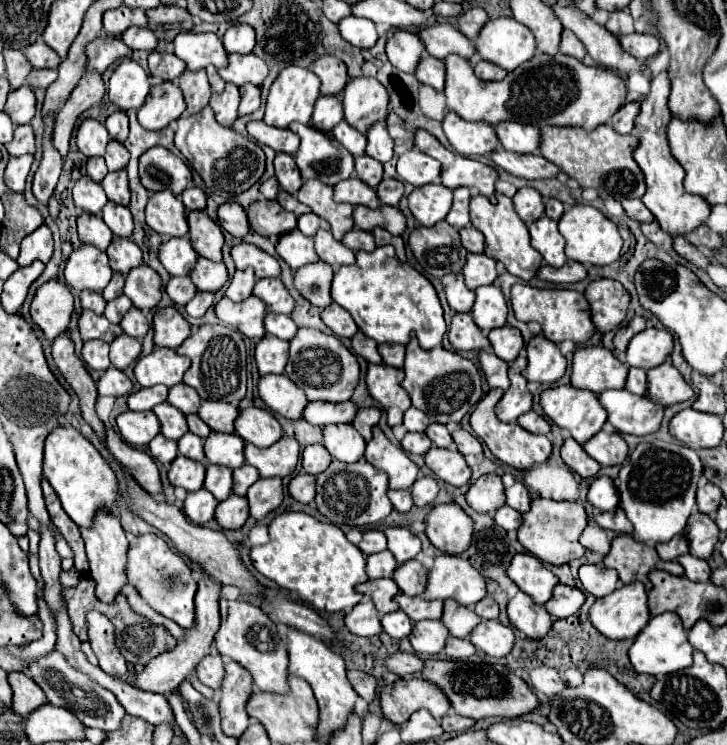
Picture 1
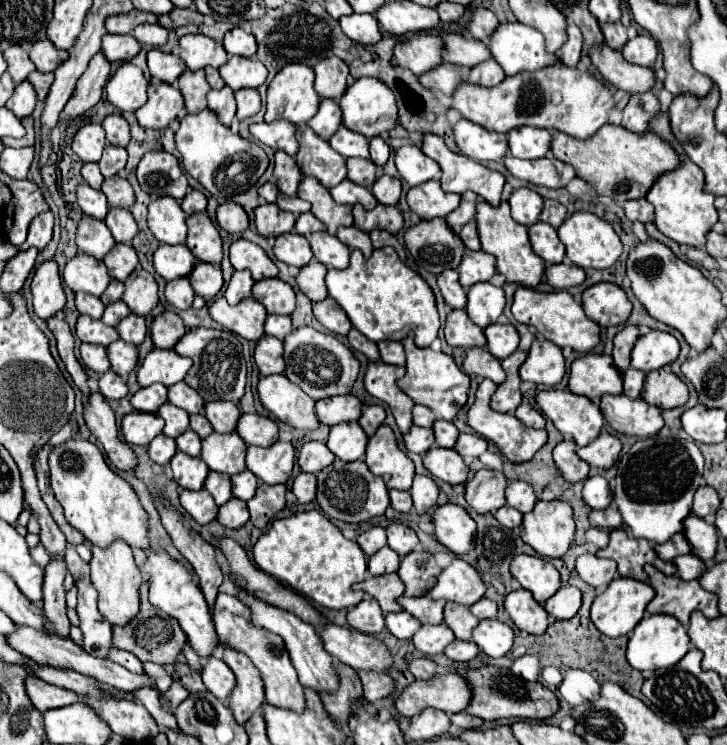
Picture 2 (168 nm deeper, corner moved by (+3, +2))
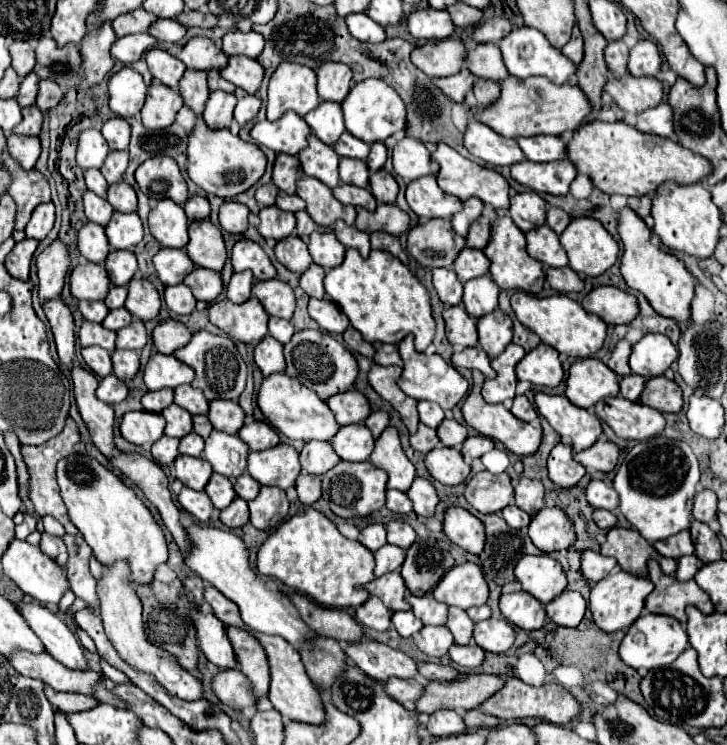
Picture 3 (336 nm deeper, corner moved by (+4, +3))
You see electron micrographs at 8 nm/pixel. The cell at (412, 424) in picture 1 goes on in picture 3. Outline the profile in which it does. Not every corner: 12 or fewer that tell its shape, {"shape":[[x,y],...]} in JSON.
{"shape":[[418,401],[420,421],[436,429],[446,413],[432,401]]}

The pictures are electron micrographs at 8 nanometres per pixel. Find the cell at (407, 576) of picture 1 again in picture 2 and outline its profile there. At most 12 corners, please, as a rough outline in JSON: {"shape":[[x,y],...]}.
{"shape":[[413,550],[397,574],[405,596],[435,586],[439,566],[431,554]]}

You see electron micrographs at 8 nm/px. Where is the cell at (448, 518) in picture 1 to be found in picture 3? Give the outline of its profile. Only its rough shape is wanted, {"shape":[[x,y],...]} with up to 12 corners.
{"shape":[[448,507],[444,533],[468,553],[484,549],[484,523],[462,507]]}

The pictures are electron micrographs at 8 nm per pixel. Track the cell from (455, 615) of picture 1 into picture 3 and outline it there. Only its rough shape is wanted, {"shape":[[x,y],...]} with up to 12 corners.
{"shape":[[450,607],[446,627],[454,643],[472,641],[474,623],[464,609]]}

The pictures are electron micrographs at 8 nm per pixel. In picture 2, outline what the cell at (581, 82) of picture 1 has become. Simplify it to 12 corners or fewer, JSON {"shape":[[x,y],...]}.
{"shape":[[561,62],[493,88],[461,80],[451,108],[487,130],[593,136],[617,100]]}

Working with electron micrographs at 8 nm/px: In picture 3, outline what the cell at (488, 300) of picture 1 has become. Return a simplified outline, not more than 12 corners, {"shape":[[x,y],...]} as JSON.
{"shape":[[490,275],[464,283],[464,309],[474,319],[498,307]]}

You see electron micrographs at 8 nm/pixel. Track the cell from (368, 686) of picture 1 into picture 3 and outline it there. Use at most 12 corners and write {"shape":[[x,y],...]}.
{"shape":[[388,679],[386,693],[398,703],[414,703],[424,685],[414,679]]}

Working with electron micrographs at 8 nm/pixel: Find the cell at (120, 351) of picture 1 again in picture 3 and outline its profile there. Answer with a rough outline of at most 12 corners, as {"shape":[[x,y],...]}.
{"shape":[[136,351],[112,353],[114,375],[122,381],[136,377],[140,361]]}

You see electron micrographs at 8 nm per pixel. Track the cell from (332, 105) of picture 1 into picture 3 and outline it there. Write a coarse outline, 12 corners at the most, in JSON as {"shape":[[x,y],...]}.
{"shape":[[322,101],[304,119],[312,133],[334,145],[344,133],[338,103]]}

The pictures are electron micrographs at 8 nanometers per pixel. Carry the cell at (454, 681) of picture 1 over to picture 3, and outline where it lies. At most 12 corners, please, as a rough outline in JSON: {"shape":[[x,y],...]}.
{"shape":[[516,677],[480,705],[500,719],[566,725],[582,705],[562,685]]}

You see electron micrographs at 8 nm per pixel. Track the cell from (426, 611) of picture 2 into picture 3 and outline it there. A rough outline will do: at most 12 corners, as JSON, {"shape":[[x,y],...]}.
{"shape":[[408,593],[414,615],[424,625],[444,625],[448,605]]}

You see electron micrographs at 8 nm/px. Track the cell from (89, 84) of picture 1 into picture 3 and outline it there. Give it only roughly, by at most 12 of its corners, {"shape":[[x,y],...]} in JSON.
{"shape":[[112,23],[92,27],[80,41],[84,85],[92,87],[114,67]]}

